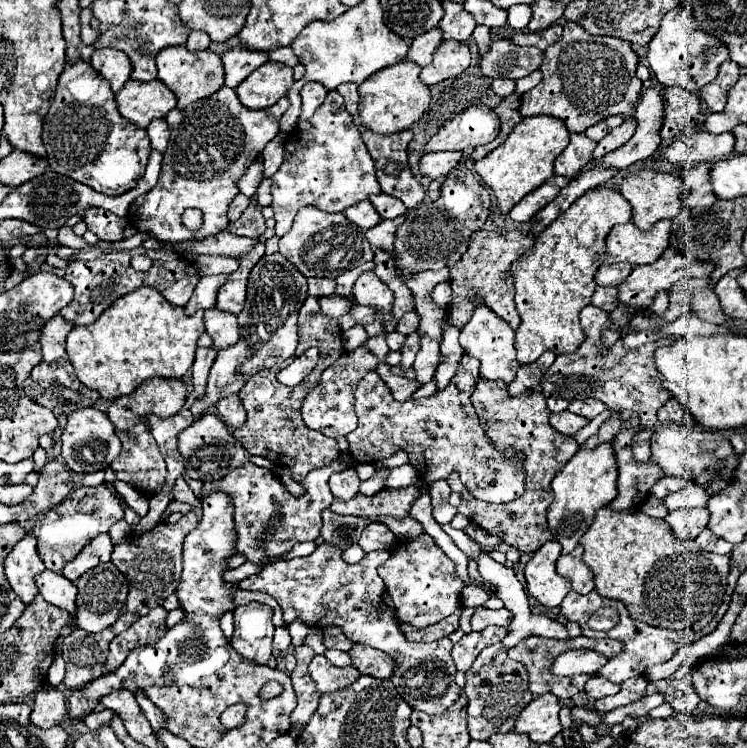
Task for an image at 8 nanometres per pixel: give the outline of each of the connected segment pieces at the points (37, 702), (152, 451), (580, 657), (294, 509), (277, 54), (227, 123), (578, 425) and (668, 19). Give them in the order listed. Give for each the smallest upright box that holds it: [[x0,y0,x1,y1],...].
[[32,687,66,729],[108,379,186,497],[552,649,608,675],[202,457,348,565],[268,47,298,67],[128,87,290,243],[550,411,588,437],[648,5,728,93]]

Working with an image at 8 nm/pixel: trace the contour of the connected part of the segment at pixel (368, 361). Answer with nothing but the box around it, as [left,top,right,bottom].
[302,345,378,439]

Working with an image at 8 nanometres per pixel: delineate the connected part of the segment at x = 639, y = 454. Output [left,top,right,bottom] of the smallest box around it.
[632,429,650,461]

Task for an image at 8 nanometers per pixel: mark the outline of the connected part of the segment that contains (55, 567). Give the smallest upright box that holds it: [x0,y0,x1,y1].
[32,485,122,571]

